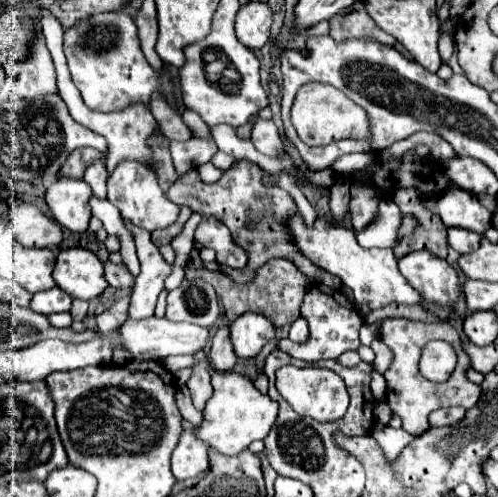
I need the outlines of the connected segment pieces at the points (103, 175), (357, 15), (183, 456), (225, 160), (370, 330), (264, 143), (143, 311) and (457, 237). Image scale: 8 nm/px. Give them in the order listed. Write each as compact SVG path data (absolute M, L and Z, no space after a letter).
M91 165L85 171L85 177L83 179L93 187L93 193L99 199L105 199L107 197L107 171L105 171L103 165Z
M349 11L331 19L331 37L343 41L347 37L375 37L385 45L393 45L395 37L385 33L365 11Z
M183 431L179 445L173 451L171 471L177 481L197 477L209 469L207 445L195 435L195 431Z
M218 151L214 155L211 162L217 168L225 171L225 170L229 169L236 162L236 159L231 157L230 155L227 155L223 152L221 152L221 151Z
M363 323L359 331L359 339L362 345L370 346L377 336L378 330L374 324Z
M257 119L255 121L251 143L255 145L257 151L261 151L261 153L265 153L269 157L277 157L275 149L283 149L283 143L279 139L279 131L277 131L275 123L273 121L265 121L265 119Z
M125 221L125 229L133 235L137 245L137 257L141 261L141 273L135 277L131 305L127 311L129 319L147 319L153 317L155 303L159 293L163 291L163 281L171 273L171 265L163 261L157 245L151 241L151 233L147 229L139 229L137 225Z
M449 227L447 229L449 237L449 245L457 251L457 253L471 253L479 247L479 241L481 241L481 235L479 233L473 233L473 231L467 231L467 229L457 229L457 227Z

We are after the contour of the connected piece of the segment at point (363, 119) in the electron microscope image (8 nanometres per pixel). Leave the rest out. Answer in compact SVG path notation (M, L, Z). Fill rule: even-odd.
M317 85L313 89L299 89L293 109L291 109L291 121L297 129L299 139L305 145L325 145L339 139L368 139L369 117L367 112L359 105L355 105L351 99L347 99L345 93L339 93L339 89L331 85Z

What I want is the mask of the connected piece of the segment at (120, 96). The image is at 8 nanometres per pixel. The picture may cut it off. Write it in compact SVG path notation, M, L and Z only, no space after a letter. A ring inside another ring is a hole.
M127 11L117 13L101 13L89 19L89 23L81 21L79 25L65 31L63 45L67 65L71 71L71 79L79 89L85 105L91 111L111 113L121 111L133 103L149 105L149 97L155 89L163 89L169 103L173 103L173 87L167 71L157 75L147 63L139 39L137 27Z

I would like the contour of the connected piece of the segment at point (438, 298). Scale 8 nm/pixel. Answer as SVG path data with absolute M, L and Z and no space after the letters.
M415 251L399 259L399 271L421 293L423 301L455 309L461 297L461 281L459 273L445 259L427 251Z

